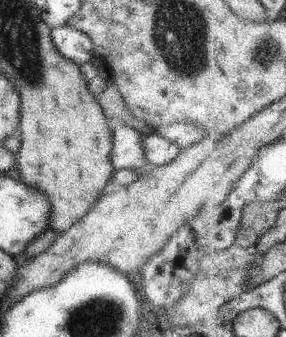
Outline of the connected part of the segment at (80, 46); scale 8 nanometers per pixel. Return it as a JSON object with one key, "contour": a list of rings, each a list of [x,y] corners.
{"contour":[[[66,24],[52,28],[51,40],[61,56],[65,56],[67,60],[79,66],[95,58],[93,41],[86,33],[77,28]]]}

